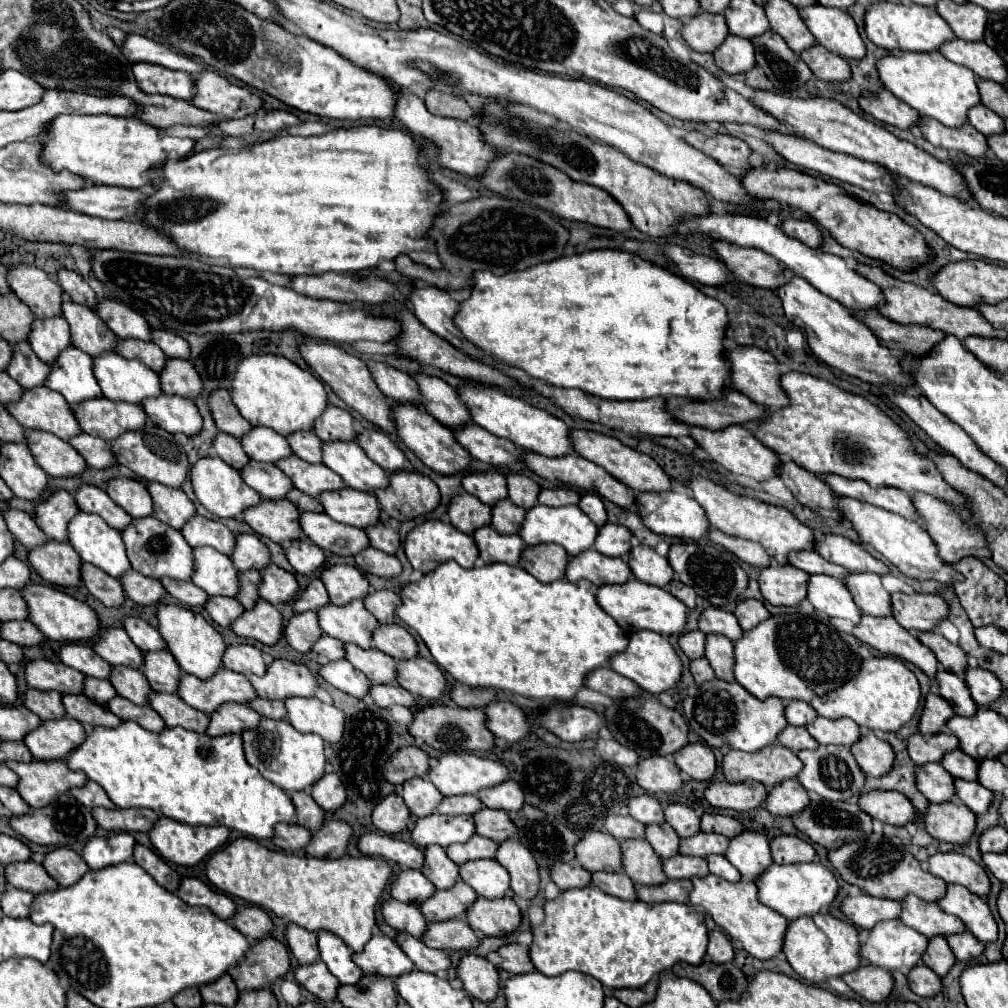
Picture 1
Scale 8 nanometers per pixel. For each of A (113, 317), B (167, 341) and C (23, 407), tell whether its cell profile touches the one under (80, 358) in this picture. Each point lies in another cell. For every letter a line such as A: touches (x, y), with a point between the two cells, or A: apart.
A: apart
B: apart
C: touches (59, 394)

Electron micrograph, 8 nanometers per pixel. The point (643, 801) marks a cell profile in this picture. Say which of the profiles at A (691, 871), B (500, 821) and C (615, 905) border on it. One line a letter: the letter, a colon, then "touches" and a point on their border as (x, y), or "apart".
A: apart
B: apart
C: apart

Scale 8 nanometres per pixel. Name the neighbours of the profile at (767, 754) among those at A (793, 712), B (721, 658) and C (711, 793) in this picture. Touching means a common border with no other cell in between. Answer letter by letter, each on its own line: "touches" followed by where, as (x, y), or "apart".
A: apart
B: apart
C: touches (748, 780)

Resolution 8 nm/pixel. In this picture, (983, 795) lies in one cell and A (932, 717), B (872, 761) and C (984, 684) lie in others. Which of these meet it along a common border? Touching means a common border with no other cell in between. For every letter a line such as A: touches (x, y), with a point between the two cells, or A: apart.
A: apart
B: apart
C: apart

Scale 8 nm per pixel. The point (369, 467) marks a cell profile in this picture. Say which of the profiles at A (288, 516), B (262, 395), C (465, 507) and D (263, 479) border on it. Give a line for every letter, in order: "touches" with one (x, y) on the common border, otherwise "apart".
A: apart
B: apart
C: apart
D: apart

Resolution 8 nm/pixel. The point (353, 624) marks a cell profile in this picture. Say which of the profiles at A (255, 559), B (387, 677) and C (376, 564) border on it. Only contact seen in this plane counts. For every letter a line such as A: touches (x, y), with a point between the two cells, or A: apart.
A: apart
B: touches (359, 646)
C: apart

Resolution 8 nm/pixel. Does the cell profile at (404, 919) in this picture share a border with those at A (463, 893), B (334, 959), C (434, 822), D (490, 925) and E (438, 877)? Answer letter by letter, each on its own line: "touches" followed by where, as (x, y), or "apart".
A: touches (423, 915)
B: apart
C: apart
D: apart
E: apart

